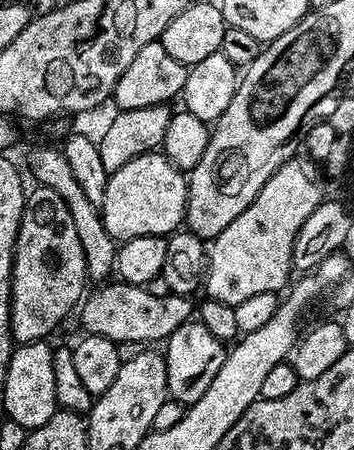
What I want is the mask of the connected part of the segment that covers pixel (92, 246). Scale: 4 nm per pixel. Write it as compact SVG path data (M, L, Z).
M33 148L29 152L29 172L37 179L36 183L43 188L55 190L63 202L67 202L67 210L71 210L71 218L75 222L75 231L79 233L79 246L83 246L85 255L85 275L90 281L105 282L114 275L117 263L118 241L113 239L101 221L98 205L87 199L87 194L75 182L75 174L67 163L64 151L57 148Z

